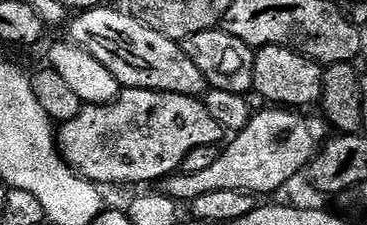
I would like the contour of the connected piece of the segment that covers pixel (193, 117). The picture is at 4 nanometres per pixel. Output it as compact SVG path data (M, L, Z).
M139 87L119 90L110 103L83 106L72 121L57 128L58 149L66 164L91 183L154 183L175 174L181 168L184 157L200 145L218 145L223 142L224 129L208 113L205 102L193 95L177 95L167 91L149 91Z

